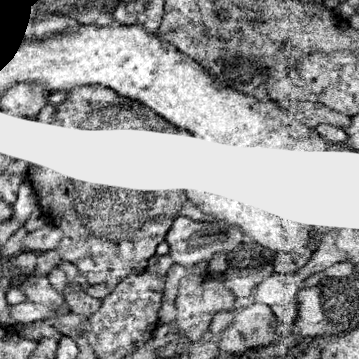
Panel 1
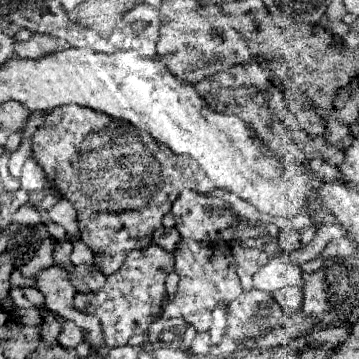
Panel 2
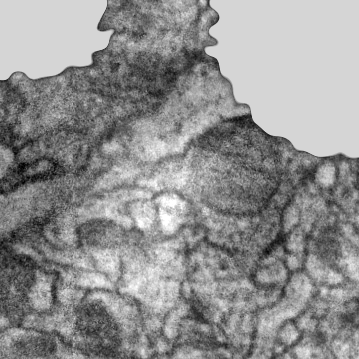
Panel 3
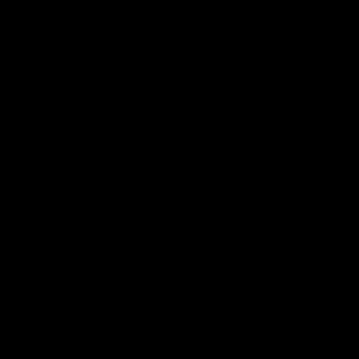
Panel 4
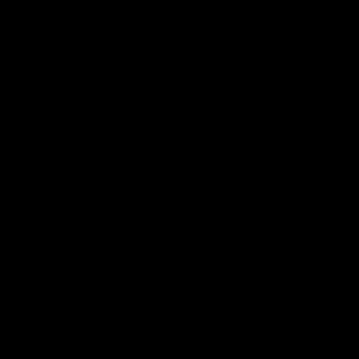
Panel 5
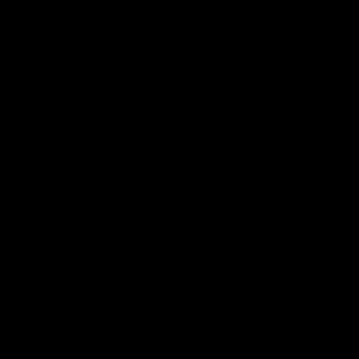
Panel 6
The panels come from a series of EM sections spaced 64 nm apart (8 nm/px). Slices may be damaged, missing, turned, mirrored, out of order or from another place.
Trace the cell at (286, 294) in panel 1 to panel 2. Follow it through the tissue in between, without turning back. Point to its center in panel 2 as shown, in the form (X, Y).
(277, 273)

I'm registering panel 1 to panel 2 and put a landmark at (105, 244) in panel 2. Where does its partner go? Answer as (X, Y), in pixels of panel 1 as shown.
(100, 270)

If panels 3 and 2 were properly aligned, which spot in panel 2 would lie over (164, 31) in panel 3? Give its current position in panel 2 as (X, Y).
(194, 31)

